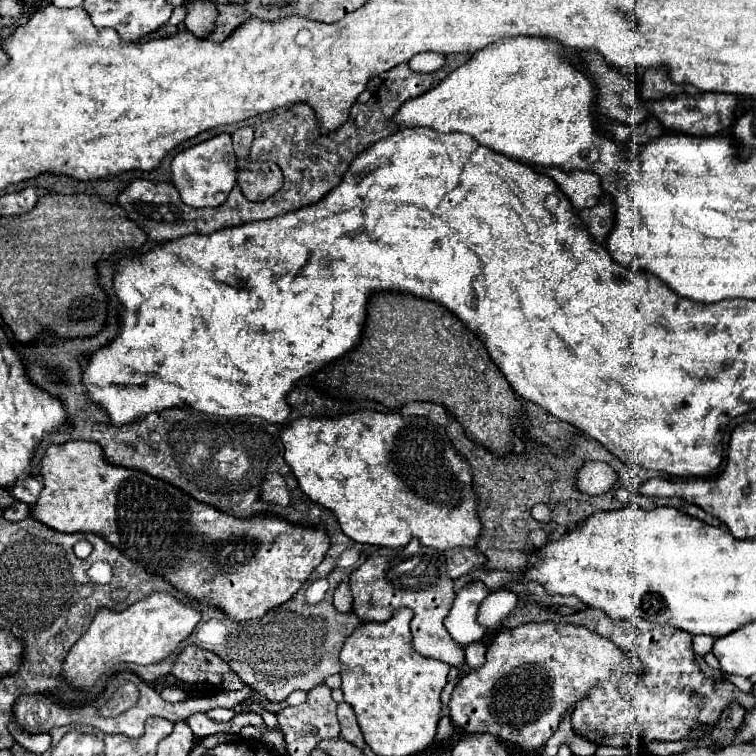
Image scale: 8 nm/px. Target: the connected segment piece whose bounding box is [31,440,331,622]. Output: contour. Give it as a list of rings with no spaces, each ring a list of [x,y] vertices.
[[[87,440],[49,446],[41,460],[41,474],[43,494],[39,496],[39,506],[31,510],[39,522],[57,532],[99,534],[127,558],[139,562],[149,574],[161,576],[179,592],[215,606],[233,622],[259,620],[267,610],[287,602],[321,564],[331,546],[323,526],[303,526],[273,514],[253,514],[249,518],[229,516],[209,504],[197,502],[169,482],[141,470],[109,464],[99,444]]]

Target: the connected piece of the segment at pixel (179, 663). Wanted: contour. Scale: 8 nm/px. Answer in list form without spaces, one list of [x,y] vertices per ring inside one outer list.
[[[193,644],[183,648],[183,652],[177,656],[177,660],[171,666],[171,674],[181,682],[207,682],[217,690],[245,688],[241,678],[231,670],[231,666],[225,660],[221,660],[215,652],[207,652]]]

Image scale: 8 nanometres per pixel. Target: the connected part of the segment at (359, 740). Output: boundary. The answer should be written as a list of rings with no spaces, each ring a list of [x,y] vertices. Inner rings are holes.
[[[341,702],[337,706],[337,718],[339,718],[339,724],[341,724],[341,738],[363,750],[365,740],[363,740],[363,734],[359,730],[355,712],[353,712],[353,708],[347,702]]]

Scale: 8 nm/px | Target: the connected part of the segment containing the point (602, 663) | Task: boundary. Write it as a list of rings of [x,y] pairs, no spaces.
[[[521,624],[513,630],[499,632],[487,648],[485,664],[461,676],[447,706],[449,718],[453,720],[455,728],[463,732],[487,732],[511,744],[541,750],[549,736],[557,730],[563,712],[575,706],[575,702],[583,698],[591,686],[599,684],[601,680],[609,680],[613,672],[621,672],[623,678],[635,678],[635,674],[643,674],[643,664],[637,658],[629,658],[627,654],[619,652],[611,640],[593,634],[583,626]]]

